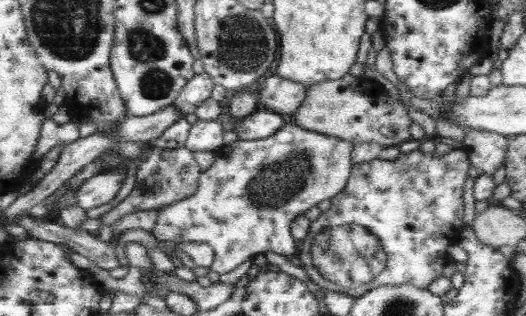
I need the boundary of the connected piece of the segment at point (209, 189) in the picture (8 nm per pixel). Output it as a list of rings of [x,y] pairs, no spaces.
[[[288,121],[284,128],[278,130],[276,134],[262,139],[262,140],[242,140],[233,142],[230,145],[224,145],[222,149],[214,152],[216,159],[215,164],[207,171],[203,172],[201,177],[200,191],[191,198],[182,202],[176,202],[171,206],[165,207],[159,212],[159,222],[157,228],[154,230],[154,237],[156,240],[172,241],[178,244],[182,243],[199,243],[208,244],[216,251],[216,260],[211,267],[211,270],[221,274],[228,274],[232,270],[236,270],[240,264],[253,260],[258,254],[266,254],[267,252],[276,252],[283,254],[286,257],[298,256],[299,247],[298,239],[293,235],[293,227],[296,220],[300,216],[305,216],[310,208],[318,207],[318,202],[322,200],[334,199],[346,187],[351,178],[351,171],[354,169],[354,162],[352,162],[351,154],[354,152],[354,144],[348,142],[346,139],[336,138],[336,136],[322,134],[319,131],[312,131],[300,126],[298,123]]]

